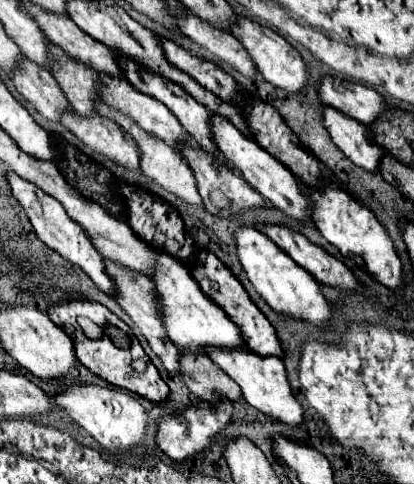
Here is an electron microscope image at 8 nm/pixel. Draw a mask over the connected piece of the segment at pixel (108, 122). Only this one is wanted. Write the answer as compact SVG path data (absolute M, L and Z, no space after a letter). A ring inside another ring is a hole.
M64 111L60 121L90 149L102 153L104 157L120 165L132 169L140 167L140 151L134 139L128 133L124 133L122 127L112 119L106 119L98 113L84 117L76 111Z

